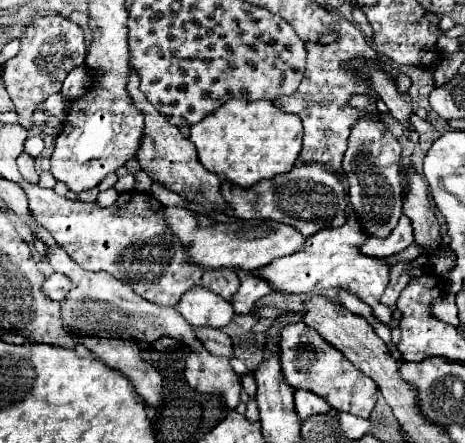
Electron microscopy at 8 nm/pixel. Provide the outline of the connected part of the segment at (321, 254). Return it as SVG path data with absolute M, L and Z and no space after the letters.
M348 209L344 225L320 229L316 235L308 239L308 245L300 253L294 253L292 257L280 257L272 261L272 265L256 269L254 273L266 279L274 291L288 295L300 295L300 293L316 295L322 293L324 289L344 287L360 295L364 301L380 299L390 283L392 265L386 263L386 259L382 257L368 257L360 251L360 245L368 239L370 235L364 231L354 209Z

